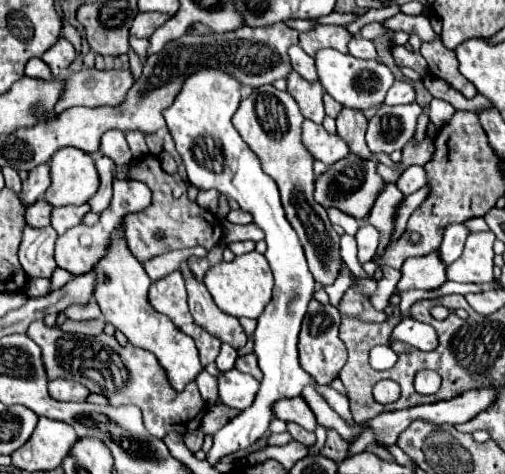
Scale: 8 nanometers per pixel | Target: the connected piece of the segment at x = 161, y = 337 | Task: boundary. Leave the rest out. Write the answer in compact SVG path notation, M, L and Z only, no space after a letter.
M124 223L110 235L110 249L106 249L106 257L102 257L98 265L94 265L92 273L96 275L94 297L104 313L104 319L118 331L122 331L132 345L152 351L158 357L160 365L166 369L168 379L176 391L182 391L188 381L194 381L203 369L198 359L198 349L188 335L184 335L166 315L158 313L150 305L148 287L152 281L126 245Z

